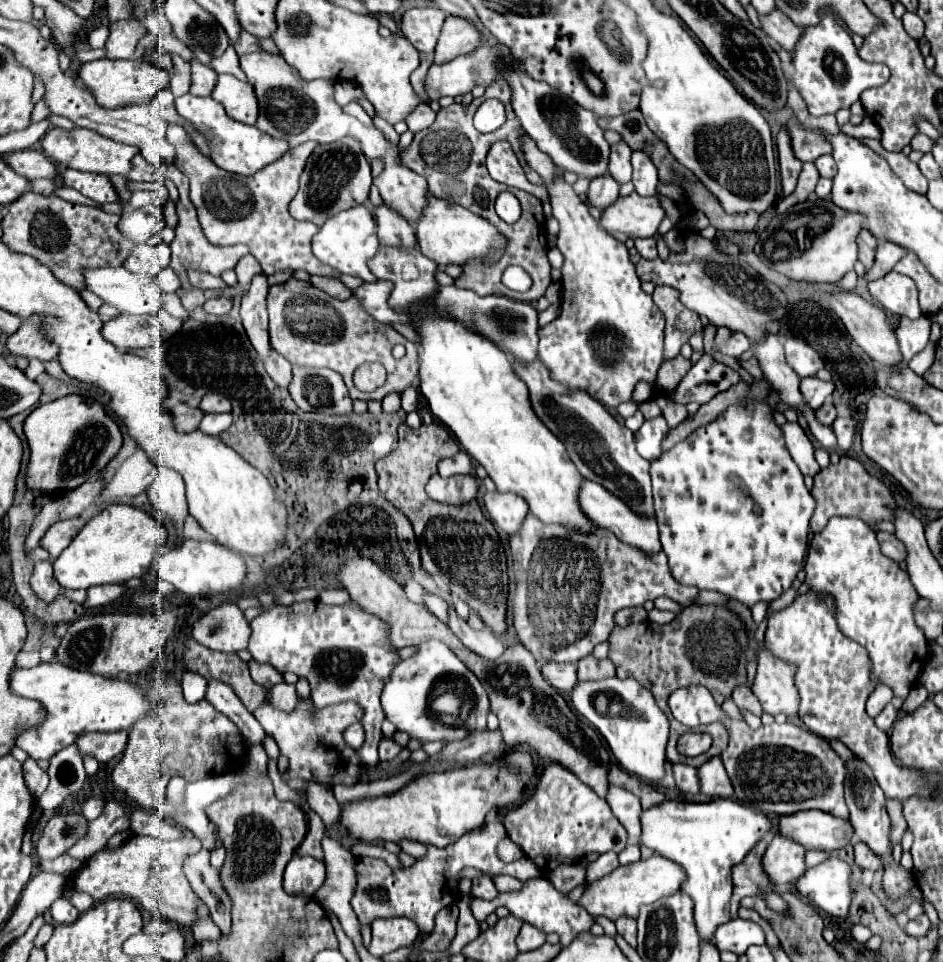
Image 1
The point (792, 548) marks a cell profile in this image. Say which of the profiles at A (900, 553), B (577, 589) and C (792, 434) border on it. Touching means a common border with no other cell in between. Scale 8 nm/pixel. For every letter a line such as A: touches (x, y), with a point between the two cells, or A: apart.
A: apart
B: touches (674, 575)
C: touches (789, 454)

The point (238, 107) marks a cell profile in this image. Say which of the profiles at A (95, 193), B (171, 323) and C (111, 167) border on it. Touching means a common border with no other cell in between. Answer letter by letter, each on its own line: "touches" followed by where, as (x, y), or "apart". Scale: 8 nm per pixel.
A: apart
B: apart
C: apart

